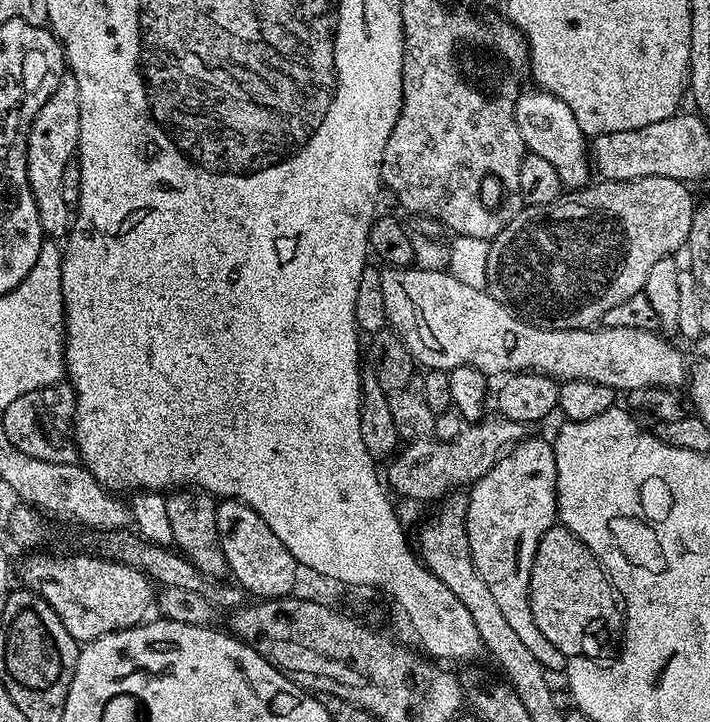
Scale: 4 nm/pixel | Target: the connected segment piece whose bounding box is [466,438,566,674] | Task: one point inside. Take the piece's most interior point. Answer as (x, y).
(513, 505)

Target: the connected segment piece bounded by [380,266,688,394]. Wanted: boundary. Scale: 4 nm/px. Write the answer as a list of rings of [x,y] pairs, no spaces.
[[[385,267],[380,273],[382,295],[387,323],[398,333],[406,350],[410,350],[417,365],[425,364],[428,370],[451,370],[470,366],[489,378],[500,378],[518,372],[540,372],[557,382],[585,380],[602,382],[617,393],[629,394],[639,388],[667,388],[680,390],[688,376],[684,356],[659,331],[626,330],[625,328],[539,328],[521,320],[511,308],[498,302],[483,288],[466,286],[458,282],[451,272],[435,272],[411,268]]]

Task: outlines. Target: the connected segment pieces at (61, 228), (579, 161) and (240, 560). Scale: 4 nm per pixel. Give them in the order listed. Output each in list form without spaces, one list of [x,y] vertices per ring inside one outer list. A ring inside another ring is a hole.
[[[65,71],[58,90],[54,90],[54,94],[46,98],[46,106],[38,110],[28,135],[28,181],[34,194],[34,202],[38,206],[38,218],[44,227],[45,237],[64,238],[72,228],[74,209],[66,206],[65,197],[62,195],[62,174],[77,155],[79,146],[78,82],[74,82],[72,72]]]
[[[521,91],[514,109],[516,125],[524,139],[524,147],[529,153],[546,158],[554,166],[565,189],[579,190],[590,180],[590,144],[586,133],[578,126],[578,118],[574,118],[566,102],[549,92],[535,91]]]
[[[224,498],[216,506],[216,525],[218,538],[222,546],[222,554],[226,554],[226,562],[231,579],[245,593],[265,600],[278,600],[293,595],[292,587],[296,584],[298,565],[294,554],[282,546],[282,538],[266,526],[266,522],[250,506],[246,506],[235,498]]]

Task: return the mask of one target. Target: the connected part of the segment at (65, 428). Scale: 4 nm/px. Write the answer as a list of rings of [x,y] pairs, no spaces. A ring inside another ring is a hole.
[[[71,383],[48,384],[10,402],[2,410],[2,423],[6,426],[6,438],[30,458],[42,458],[55,464],[65,463],[64,439],[69,439],[76,415],[76,389]]]

